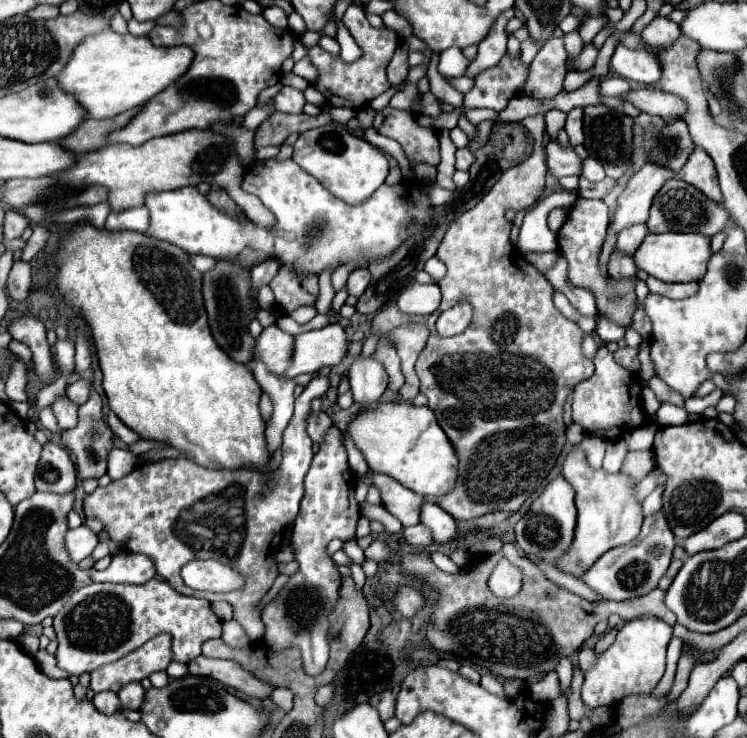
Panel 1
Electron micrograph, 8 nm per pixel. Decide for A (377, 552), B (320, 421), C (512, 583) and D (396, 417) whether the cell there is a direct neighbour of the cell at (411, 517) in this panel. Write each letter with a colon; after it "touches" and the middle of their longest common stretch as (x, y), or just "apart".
A: apart
B: apart
C: apart
D: touches (399, 483)

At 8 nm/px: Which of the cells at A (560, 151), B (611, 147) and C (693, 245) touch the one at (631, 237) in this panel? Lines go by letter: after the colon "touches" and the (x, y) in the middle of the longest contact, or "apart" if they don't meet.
A: apart
B: apart
C: touches (640, 243)

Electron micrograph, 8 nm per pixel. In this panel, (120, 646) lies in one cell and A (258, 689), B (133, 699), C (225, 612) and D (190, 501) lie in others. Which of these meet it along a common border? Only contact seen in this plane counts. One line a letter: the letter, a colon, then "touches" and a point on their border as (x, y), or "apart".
A: touches (193, 659)
B: apart
C: touches (214, 614)
D: touches (184, 594)

